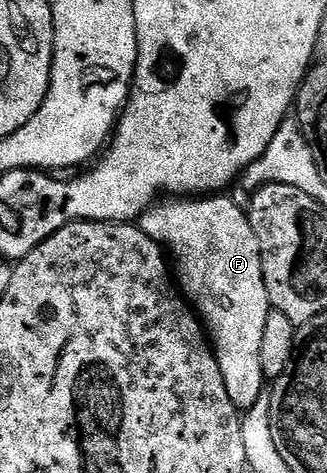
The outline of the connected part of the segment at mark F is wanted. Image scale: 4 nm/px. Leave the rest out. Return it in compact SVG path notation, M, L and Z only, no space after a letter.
M223 193L210 197L167 197L148 207L139 216L137 226L169 256L177 286L209 336L217 365L221 365L221 377L225 377L225 389L229 389L229 401L233 401L239 412L245 413L265 394L265 380L261 373L261 336L265 334L265 317L269 317L273 308L265 289L257 233L253 233L246 210L227 197Z

